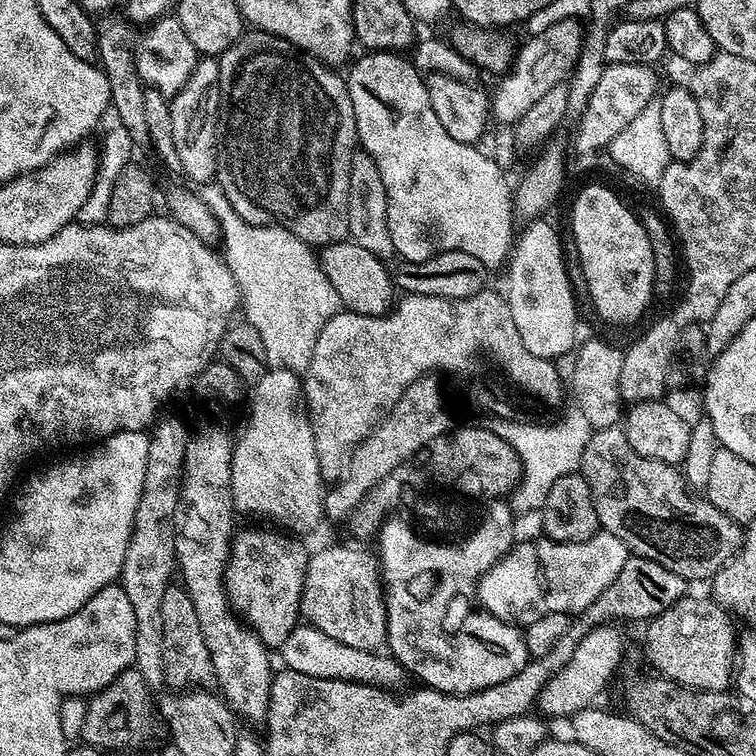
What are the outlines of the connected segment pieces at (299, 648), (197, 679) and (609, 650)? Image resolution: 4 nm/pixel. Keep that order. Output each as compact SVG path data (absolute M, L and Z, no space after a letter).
M298 626L286 638L286 642L278 649L278 656L284 659L284 668L294 670L298 674L310 674L314 678L330 678L331 680L347 680L356 684L372 684L376 688L396 690L406 680L404 667L390 654L379 656L379 651L358 650L340 642L334 642L328 634L311 626Z
M176 582L169 583L168 589L162 594L162 666L164 682L169 689L204 690L216 679L194 602L190 602L188 591Z
M604 624L600 628L592 628L590 634L578 642L578 650L574 650L574 658L546 682L538 701L538 708L544 711L545 717L565 716L571 718L583 708L589 707L592 700L608 683L612 680L612 675L616 672L616 667L620 664L620 659L624 656L624 636L619 632L619 627L612 624Z

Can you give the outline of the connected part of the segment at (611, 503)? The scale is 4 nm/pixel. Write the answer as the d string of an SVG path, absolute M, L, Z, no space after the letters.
M623 427L595 429L586 442L579 471L590 486L601 529L621 540L631 555L650 558L650 562L666 566L666 570L678 574L685 582L707 581L715 576L717 570L724 567L744 543L744 528L741 525L722 514L722 510L718 510L718 506L714 506L703 495L693 494L679 467L658 462L654 458L642 458L642 454L630 446Z

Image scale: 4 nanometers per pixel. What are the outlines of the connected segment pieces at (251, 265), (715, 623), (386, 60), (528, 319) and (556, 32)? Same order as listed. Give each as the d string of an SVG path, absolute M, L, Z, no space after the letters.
M209 182L199 189L198 195L209 207L217 220L220 243L226 252L224 261L240 288L242 310L246 312L245 321L254 326L262 340L263 350L271 369L290 370L301 373L307 368L317 345L318 334L322 327L341 311L342 305L337 291L331 285L326 274L321 270L319 261L311 247L304 244L296 235L277 224L258 226L246 222L234 209L230 201L224 197L222 189L216 182Z
M685 594L678 602L662 610L660 616L647 621L644 652L663 679L698 692L722 692L734 680L738 632L732 629L729 613L715 599L707 599Z
M373 51L364 55L368 56L347 69L346 83L354 106L359 147L370 154L386 186L390 238L394 238L396 256L413 264L429 260L439 252L465 252L478 258L485 268L495 270L512 246L514 221L513 189L510 184L508 188L503 170L486 153L479 152L479 147L454 142L446 134L442 122L438 122L438 114L434 114L434 106L430 106L425 77L407 55Z
M533 219L524 230L524 233L516 240L516 245L512 248L512 273L508 276L508 292L506 291L506 299L510 306L510 314L514 314L514 326L518 326L518 338L522 338L522 346L526 346L526 350L530 350L530 354L534 354L543 360L553 362L559 361L559 356L564 356L573 351L577 347L576 340L576 296L572 293L572 280L568 277L568 264L564 261L564 248L560 245L560 236L546 222L547 219Z
M569 19L556 22L554 26L547 27L542 33L534 33L527 37L525 44L519 45L518 51L515 53L511 68L508 69L504 80L493 91L490 96L490 116L493 121L496 120L500 124L515 125L518 118L522 118L522 114L526 114L526 110L530 110L530 106L534 106L534 102L538 102L538 98L551 90L552 87L565 83L569 79L576 63L579 60L580 48L583 46L585 29L580 28L581 21L579 19Z

